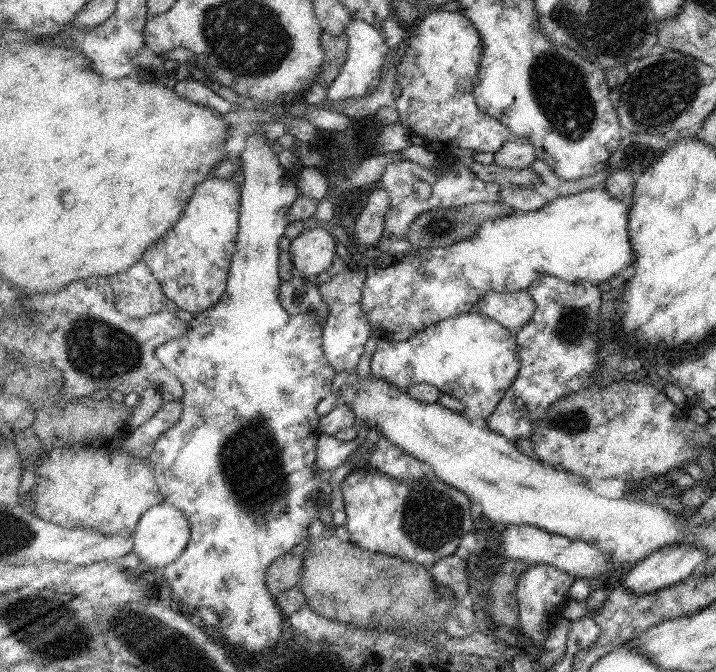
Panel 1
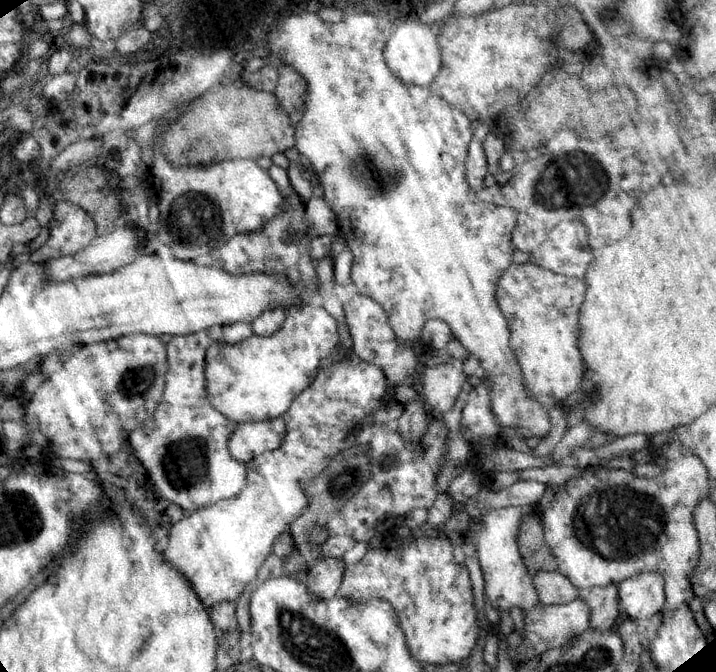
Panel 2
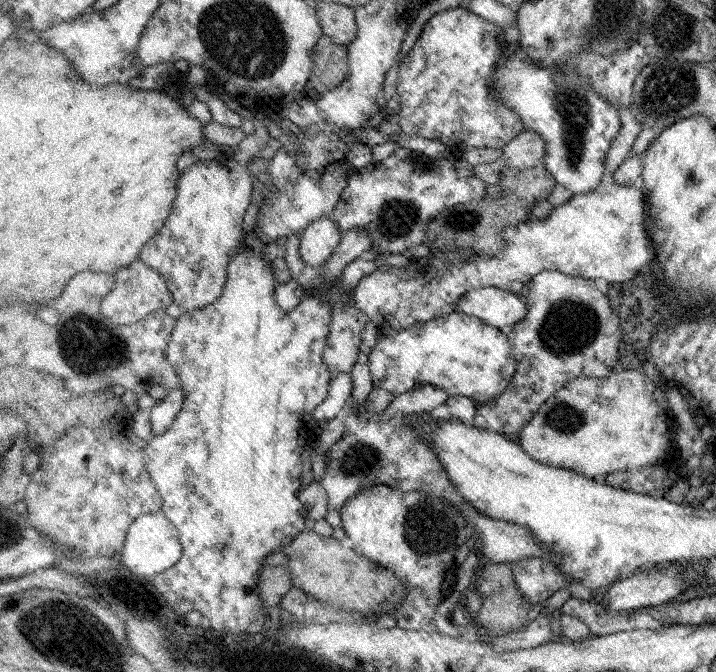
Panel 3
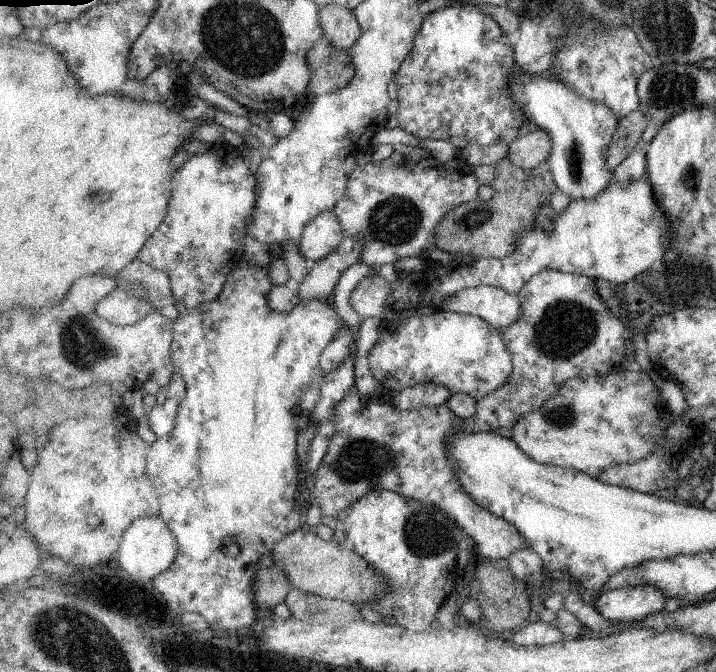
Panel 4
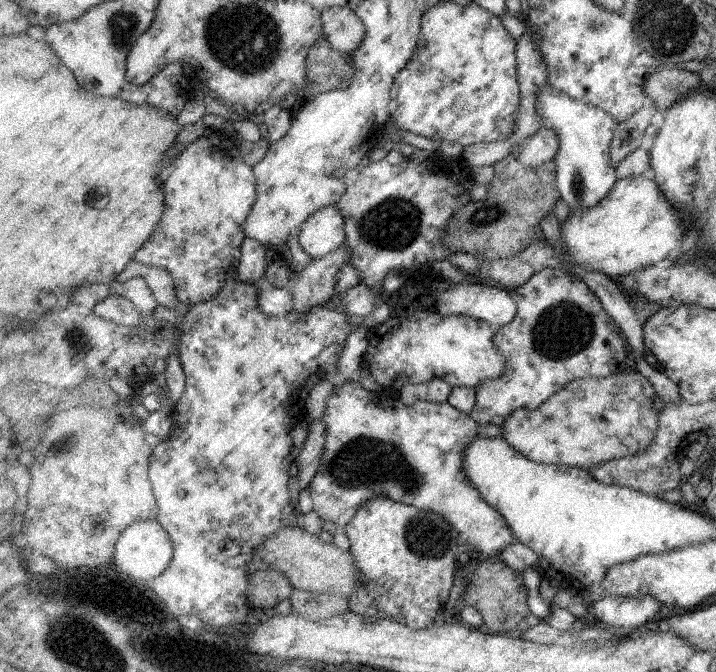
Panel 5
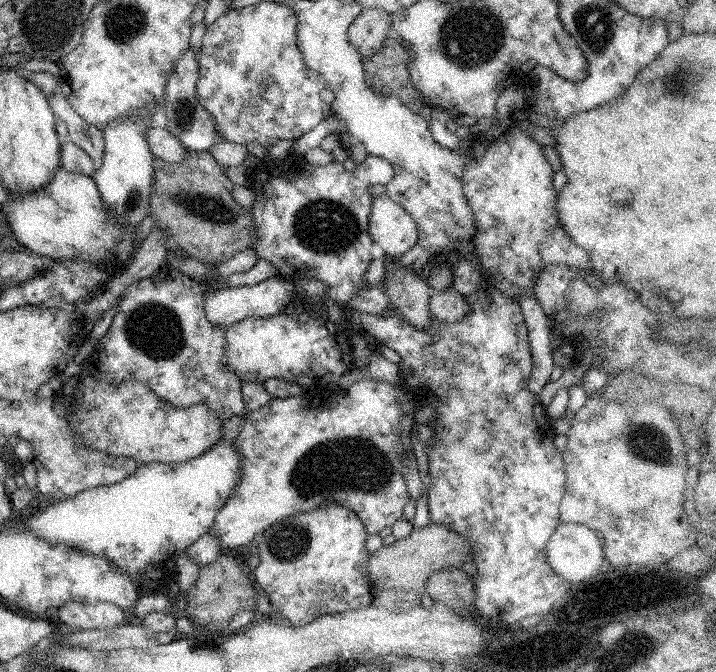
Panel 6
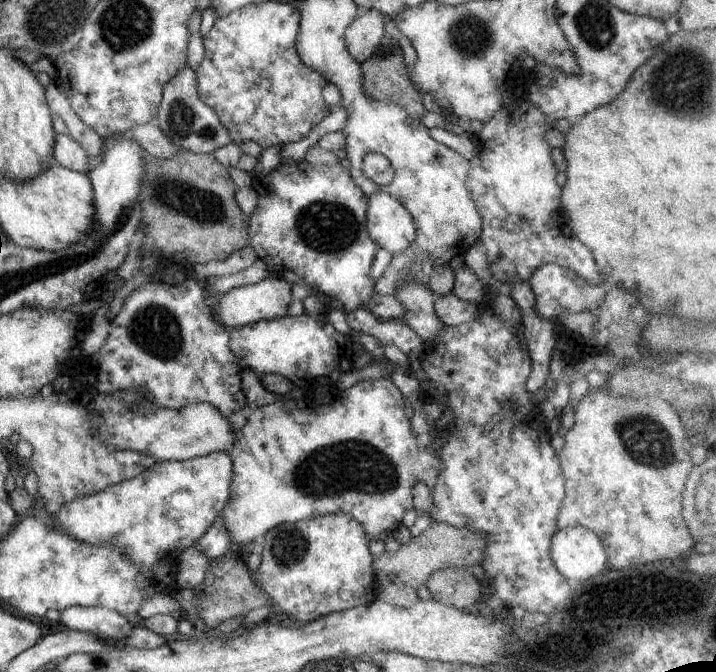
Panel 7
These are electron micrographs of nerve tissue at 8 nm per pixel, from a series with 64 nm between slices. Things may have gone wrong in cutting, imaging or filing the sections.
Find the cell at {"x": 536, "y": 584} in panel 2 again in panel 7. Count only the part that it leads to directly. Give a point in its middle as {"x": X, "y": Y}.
{"x": 360, "y": 37}

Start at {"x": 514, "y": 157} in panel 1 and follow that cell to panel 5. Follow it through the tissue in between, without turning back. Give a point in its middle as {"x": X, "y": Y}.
{"x": 544, "y": 148}

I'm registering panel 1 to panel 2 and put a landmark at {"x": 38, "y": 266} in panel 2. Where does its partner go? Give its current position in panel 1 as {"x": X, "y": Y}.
{"x": 586, "y": 572}

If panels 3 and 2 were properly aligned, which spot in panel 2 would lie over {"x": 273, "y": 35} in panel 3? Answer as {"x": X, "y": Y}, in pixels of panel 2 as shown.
{"x": 595, "y": 540}

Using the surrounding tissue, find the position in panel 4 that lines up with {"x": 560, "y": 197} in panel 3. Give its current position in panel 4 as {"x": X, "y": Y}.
{"x": 560, "y": 197}

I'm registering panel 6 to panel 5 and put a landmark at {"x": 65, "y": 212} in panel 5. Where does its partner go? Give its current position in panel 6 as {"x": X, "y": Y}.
{"x": 650, "y": 212}

